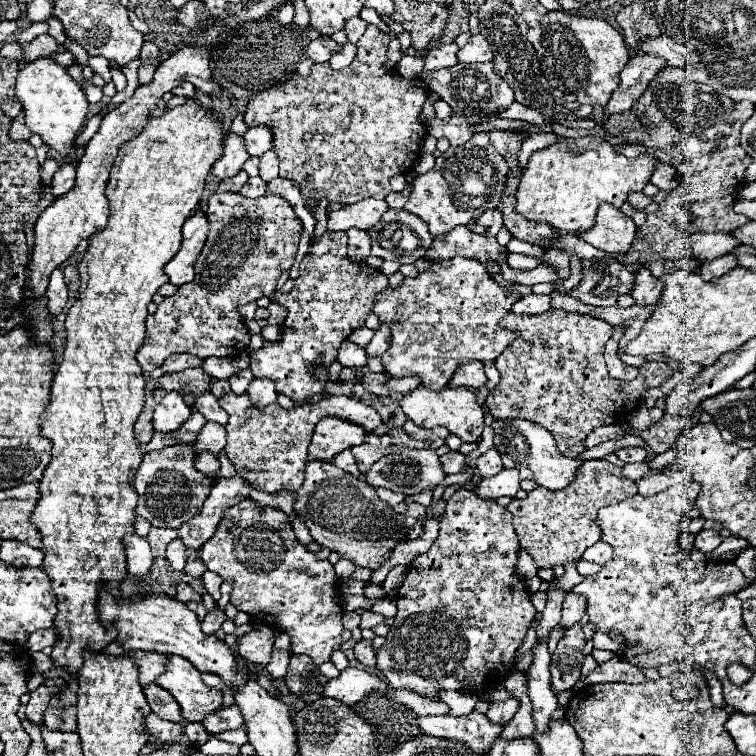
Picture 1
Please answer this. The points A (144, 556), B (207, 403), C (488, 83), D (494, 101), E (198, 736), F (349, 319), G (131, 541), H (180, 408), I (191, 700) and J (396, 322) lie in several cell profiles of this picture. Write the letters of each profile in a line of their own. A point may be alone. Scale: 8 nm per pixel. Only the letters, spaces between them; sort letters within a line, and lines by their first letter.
A G
B
C D
E
F
H
I
J

